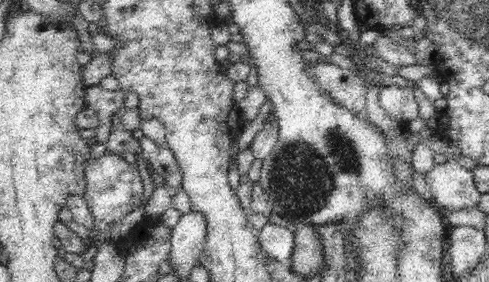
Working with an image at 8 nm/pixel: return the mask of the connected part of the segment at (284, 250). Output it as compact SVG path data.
M265 224L258 232L258 241L267 258L285 263L293 256L295 248L295 233L293 226L279 227Z

